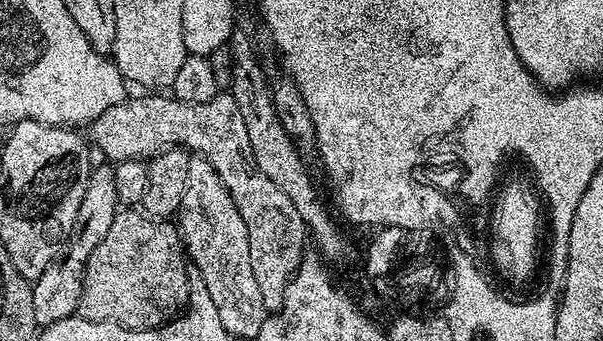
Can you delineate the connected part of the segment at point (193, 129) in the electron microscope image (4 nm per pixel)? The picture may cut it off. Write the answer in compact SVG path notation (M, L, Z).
M141 93L138 99L133 97L127 97L119 105L113 105L111 109L107 109L99 115L99 117L88 124L87 131L89 131L88 138L93 138L92 146L102 151L107 158L113 159L114 164L122 163L128 159L140 159L144 160L146 157L152 157L168 148L170 145L176 145L178 148L184 149L194 156L211 161L211 165L219 173L219 181L223 181L223 185L227 185L227 193L231 193L231 201L235 201L235 209L239 209L239 217L243 217L243 221L247 225L247 233L249 234L249 244L251 245L251 273L255 273L255 282L259 284L259 297L263 297L263 305L266 312L272 313L278 311L283 305L283 297L285 296L285 290L287 285L291 281L291 277L296 273L297 267L301 264L301 258L307 253L307 232L305 230L305 222L303 217L299 217L299 212L296 211L295 205L291 205L291 200L287 198L283 192L275 186L275 184L262 173L255 165L255 156L251 153L251 145L247 138L247 129L243 122L242 115L239 114L239 105L235 105L235 97L228 93L218 93L211 97L209 101L203 101L202 104L187 104L181 103L180 100L170 97L165 93Z

